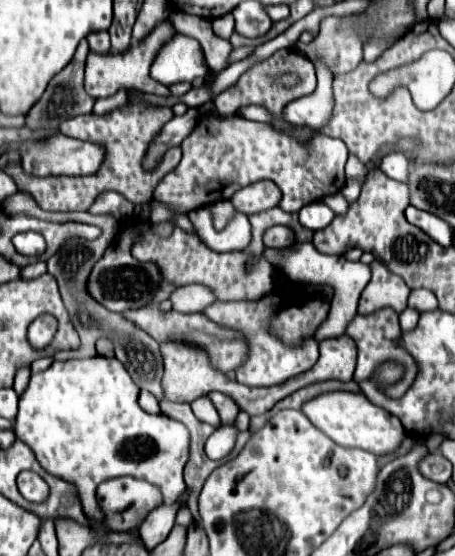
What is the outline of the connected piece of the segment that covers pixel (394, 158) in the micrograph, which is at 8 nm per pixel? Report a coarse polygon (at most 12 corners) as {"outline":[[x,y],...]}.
{"outline":[[401,153],[383,157],[379,169],[395,181],[409,181],[409,161]]}

